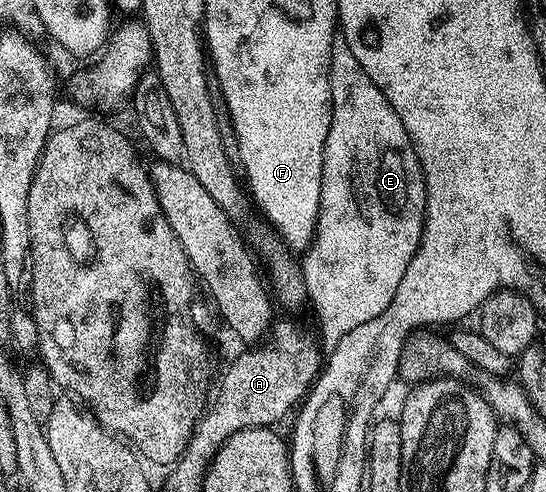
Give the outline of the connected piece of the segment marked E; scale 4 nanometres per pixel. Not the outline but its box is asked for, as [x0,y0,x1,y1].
[302,34,424,350]

